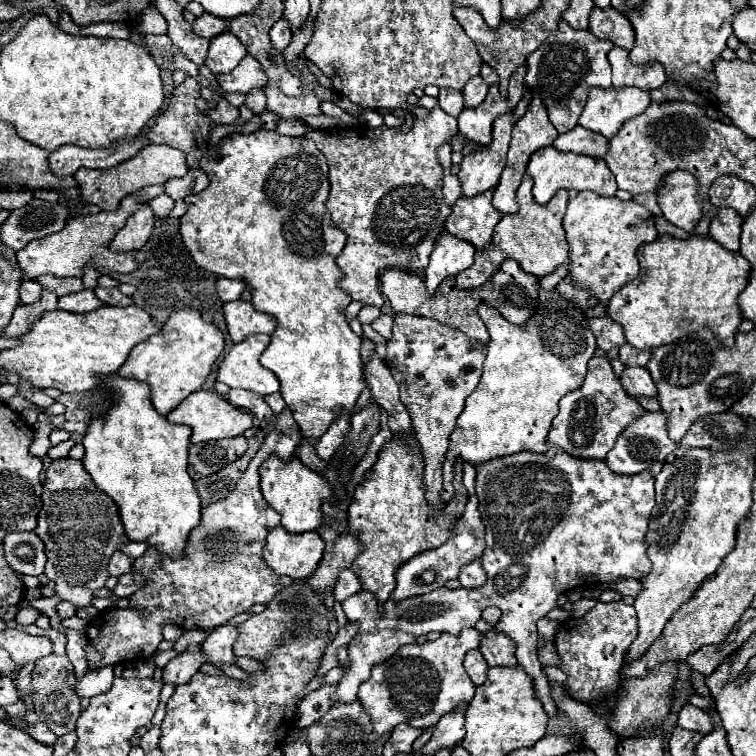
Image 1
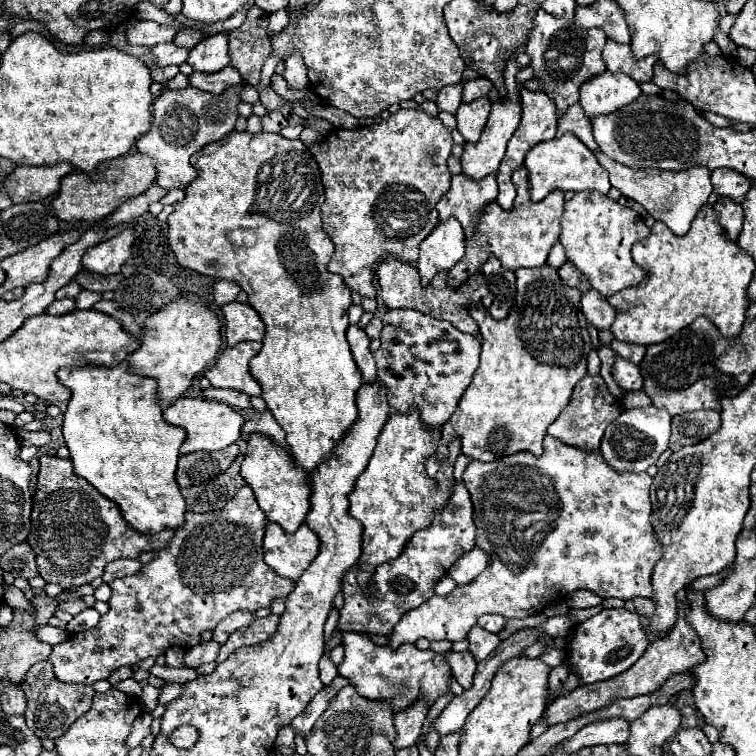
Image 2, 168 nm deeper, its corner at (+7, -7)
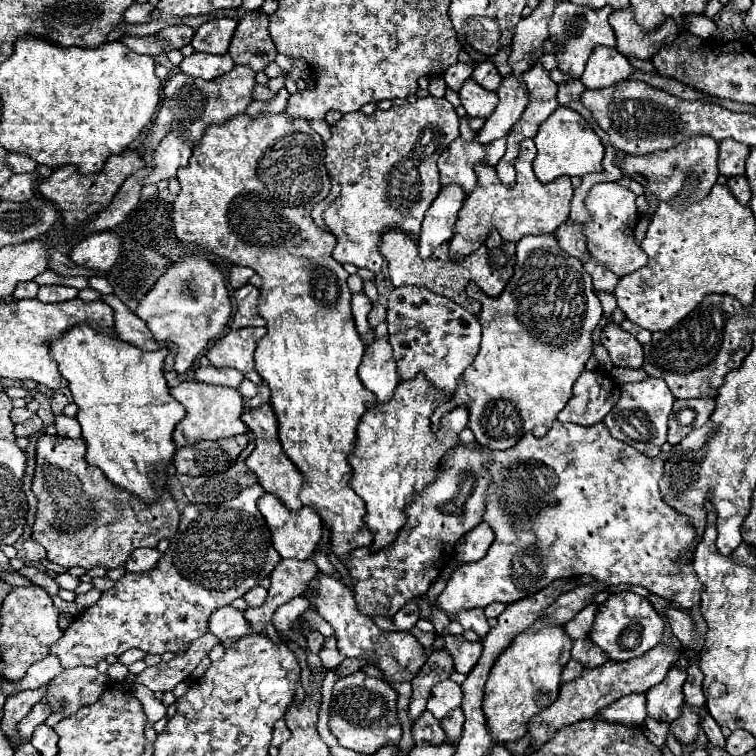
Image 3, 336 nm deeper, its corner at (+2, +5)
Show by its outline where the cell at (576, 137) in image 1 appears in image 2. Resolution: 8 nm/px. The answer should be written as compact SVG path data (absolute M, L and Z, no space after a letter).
M601 150L595 152L599 164L609 172L609 180L611 186L615 186L617 190L621 190L621 194L633 198L635 202L639 202L641 206L645 206L645 210L659 222L665 222L667 228L677 234L683 236L689 232L691 222L695 220L697 212L701 210L701 206L707 202L709 194L713 192L711 188L711 180L709 180L709 172L701 166L683 170L683 172L667 172L667 170L633 170L627 166L621 166L619 162L615 162L613 158L607 158Z

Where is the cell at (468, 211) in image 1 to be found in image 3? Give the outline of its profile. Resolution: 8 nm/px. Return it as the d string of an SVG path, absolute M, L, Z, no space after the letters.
M462 138L454 140L454 144L450 144L450 148L446 148L446 152L442 152L442 156L438 158L442 186L460 184L464 192L470 194L476 186L474 164L486 162L490 166L496 166L504 150L506 138L494 140L494 144L476 144L476 140L464 142Z

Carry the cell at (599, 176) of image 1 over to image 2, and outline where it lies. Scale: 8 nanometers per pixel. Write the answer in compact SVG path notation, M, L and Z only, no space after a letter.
M565 134L563 138L553 138L549 142L539 142L537 146L533 146L525 158L525 168L529 172L529 192L533 202L543 200L553 190L563 192L585 190L607 194L611 188L609 174L601 168L601 164L597 164L595 154L573 134Z

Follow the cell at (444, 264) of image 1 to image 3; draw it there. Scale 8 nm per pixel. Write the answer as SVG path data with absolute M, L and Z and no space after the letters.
M452 184L450 188L442 188L434 204L428 208L422 230L418 236L420 256L430 258L432 250L440 246L442 242L448 242L454 234L454 222L458 220L458 212L462 208L466 194L458 184Z

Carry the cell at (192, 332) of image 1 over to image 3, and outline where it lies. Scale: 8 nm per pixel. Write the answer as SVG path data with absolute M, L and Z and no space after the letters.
M190 254L174 262L162 274L162 278L154 282L154 288L150 288L146 296L142 296L134 314L146 322L146 326L154 334L154 340L170 340L178 346L174 372L182 374L194 364L198 354L202 354L224 330L230 312L232 306L222 272L206 256Z

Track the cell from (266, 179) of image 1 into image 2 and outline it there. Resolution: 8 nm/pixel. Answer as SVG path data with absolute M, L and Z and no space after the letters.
M231 132L223 140L213 142L209 146L205 146L203 150L199 150L197 154L193 154L191 164L197 170L197 178L185 188L185 194L187 194L185 200L173 204L175 212L169 216L169 246L185 268L191 268L191 270L211 276L211 278L237 282L249 294L249 304L257 310L257 314L261 316L261 320L265 322L265 328L267 328L261 352L255 358L251 358L251 364L249 364L251 374L263 386L261 398L267 402L267 408L271 410L271 414L275 416L275 420L287 434L287 444L289 444L293 462L299 464L303 470L311 472L313 468L317 468L317 464L321 464L325 458L331 456L333 448L343 438L345 428L349 428L349 424L353 424L357 420L355 394L363 384L361 374L357 372L357 364L353 364L353 356L349 352L349 342L345 338L345 332L349 326L347 310L351 306L351 292L343 284L341 276L333 276L327 272L327 264L333 256L335 246L321 228L319 214L321 214L321 204L323 204L323 186L319 180L319 166L317 166L315 158L307 152L307 148L301 140L287 140L281 134L269 134L269 132L259 132L255 136L251 136L249 132Z

